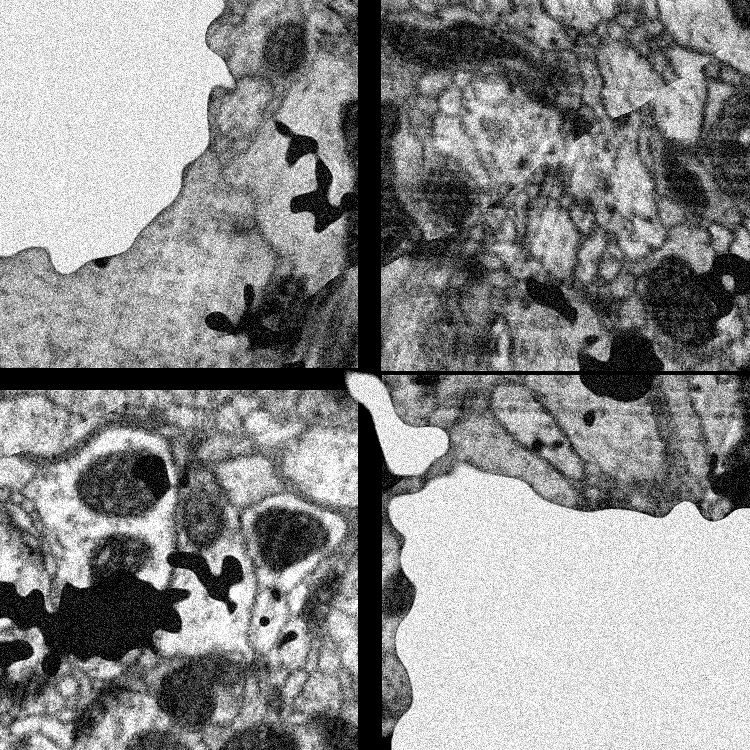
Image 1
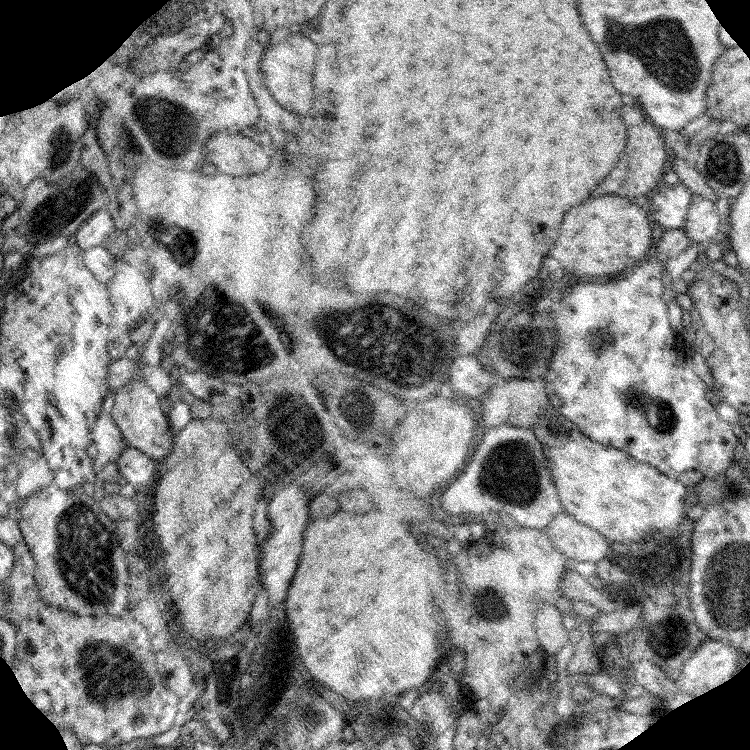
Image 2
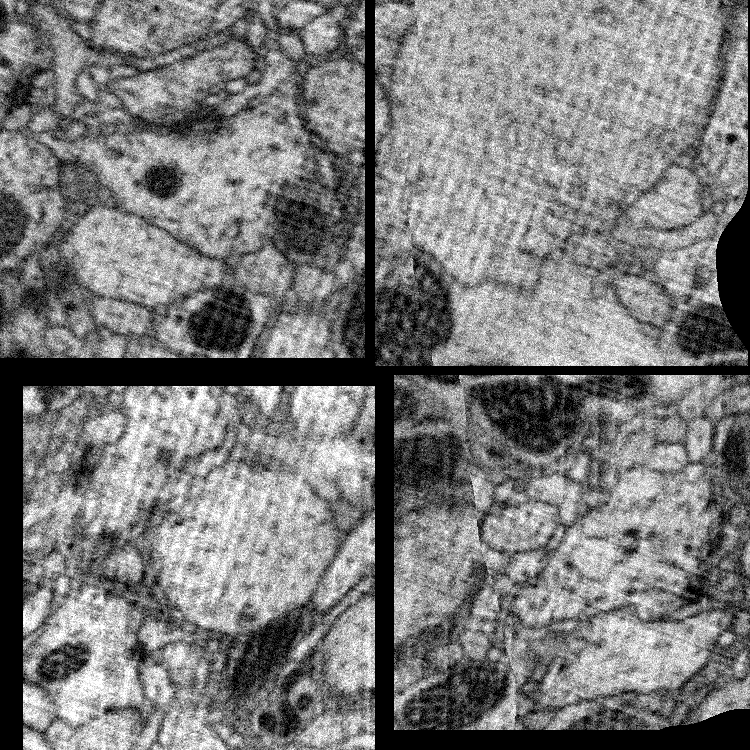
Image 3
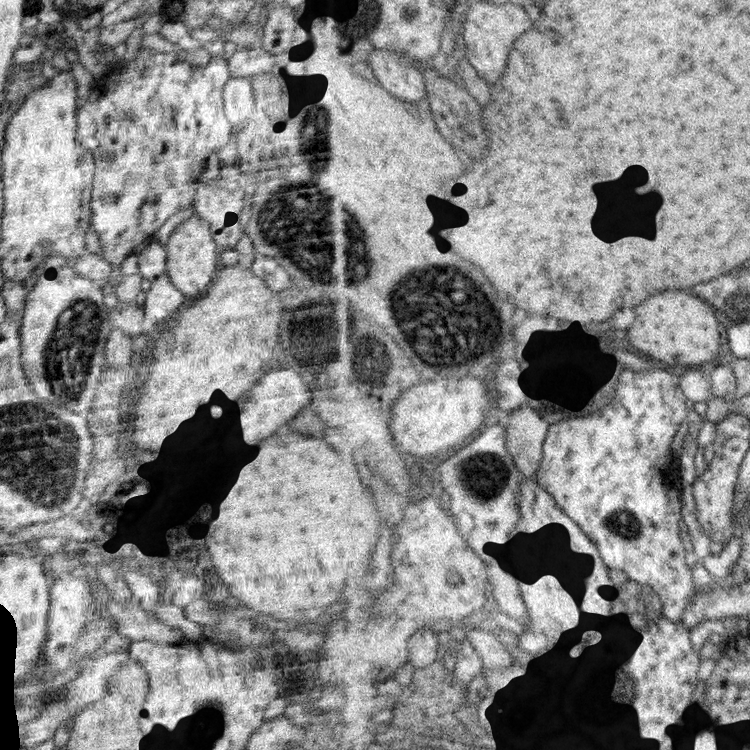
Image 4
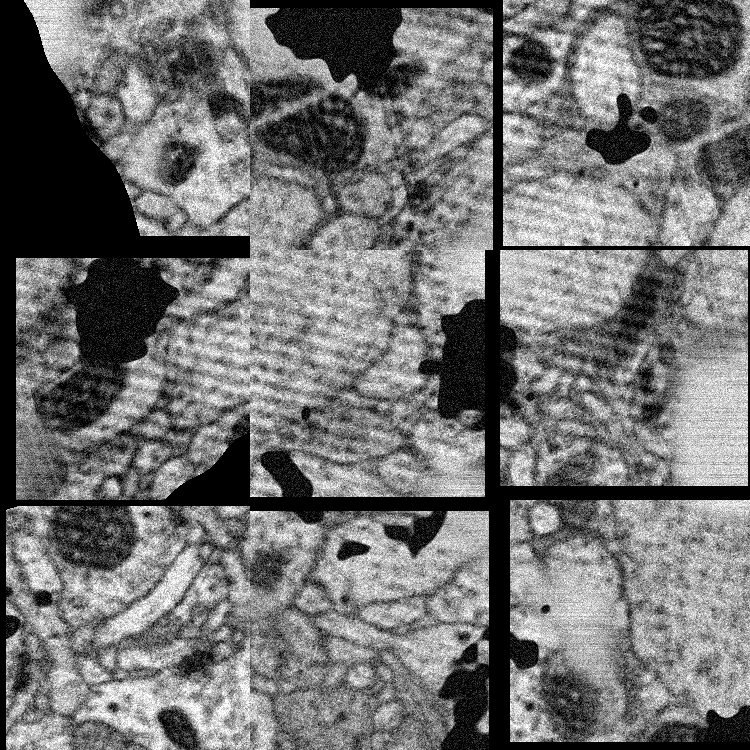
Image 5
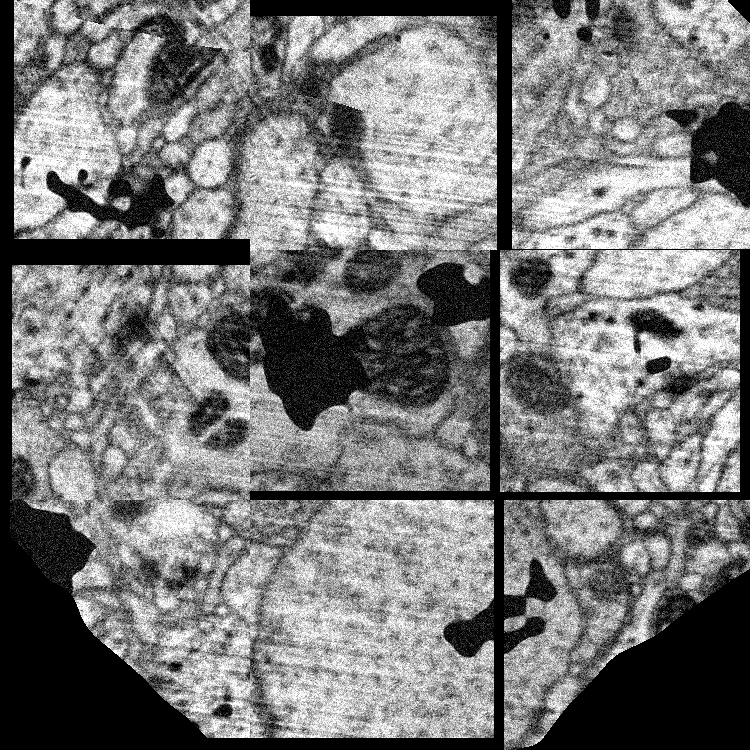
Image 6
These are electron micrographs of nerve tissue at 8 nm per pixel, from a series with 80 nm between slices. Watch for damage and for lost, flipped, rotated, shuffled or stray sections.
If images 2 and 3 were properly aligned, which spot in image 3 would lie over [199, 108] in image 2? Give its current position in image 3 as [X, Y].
[704, 294]

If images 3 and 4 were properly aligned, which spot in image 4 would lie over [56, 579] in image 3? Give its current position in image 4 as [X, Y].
[285, 715]

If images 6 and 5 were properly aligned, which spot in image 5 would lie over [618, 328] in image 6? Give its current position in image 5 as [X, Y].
[218, 743]

